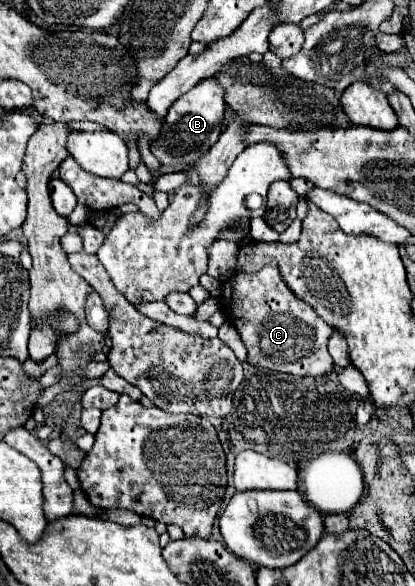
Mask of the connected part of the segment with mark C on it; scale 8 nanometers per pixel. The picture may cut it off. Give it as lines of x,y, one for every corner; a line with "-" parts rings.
274,262
258,272
236,272
228,278
222,284
220,306
226,322
238,330
248,348
248,364
292,376
324,376
332,372
334,360
326,346
334,328
312,306
292,294

